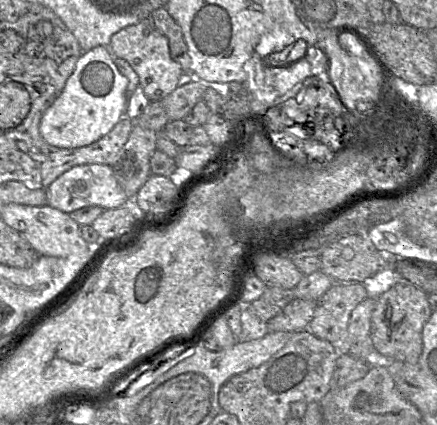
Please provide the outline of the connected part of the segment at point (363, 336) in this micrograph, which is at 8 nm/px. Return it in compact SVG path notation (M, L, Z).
M369 296L353 310L346 334L337 344L340 353L349 353L350 348L357 342L370 339L371 318L378 297Z

